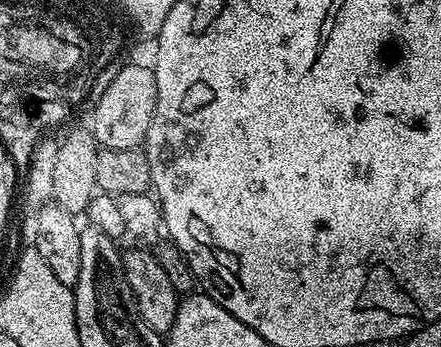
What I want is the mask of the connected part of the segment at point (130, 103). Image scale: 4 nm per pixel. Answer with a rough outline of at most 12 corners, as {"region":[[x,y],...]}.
{"region":[[126,62],[97,93],[92,135],[137,148],[156,110],[153,67]]}

